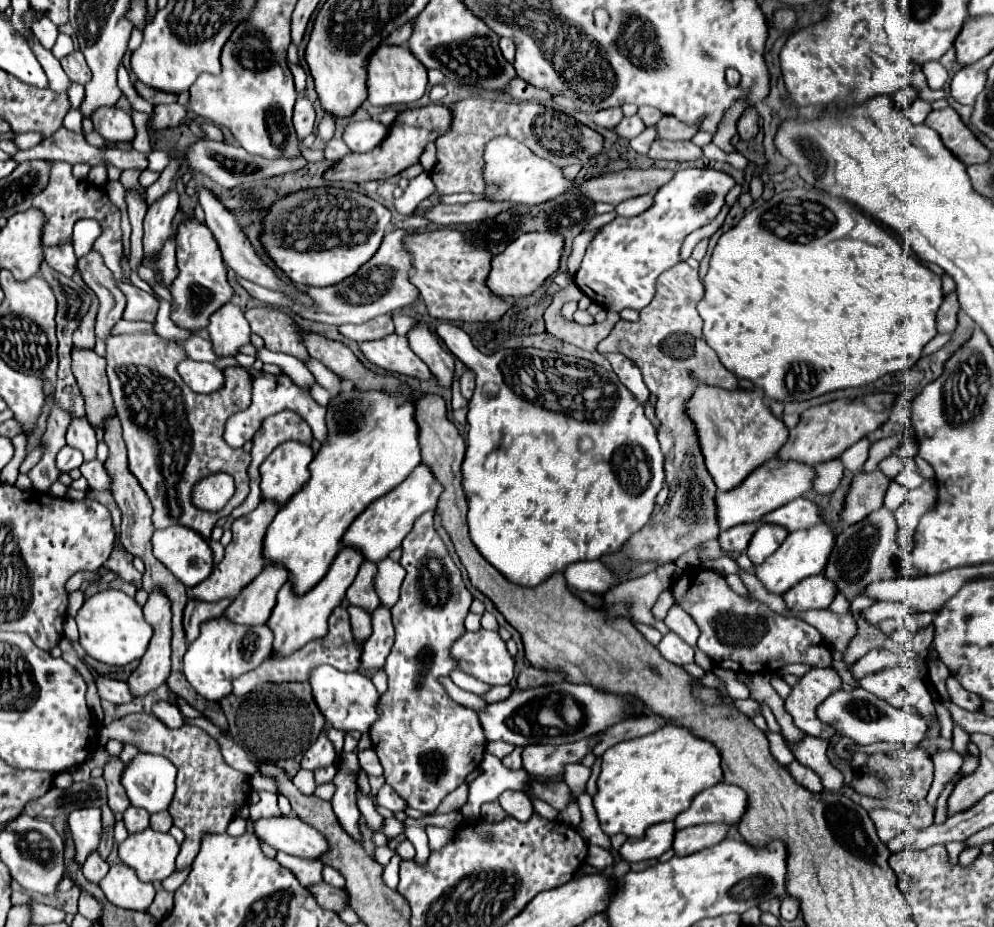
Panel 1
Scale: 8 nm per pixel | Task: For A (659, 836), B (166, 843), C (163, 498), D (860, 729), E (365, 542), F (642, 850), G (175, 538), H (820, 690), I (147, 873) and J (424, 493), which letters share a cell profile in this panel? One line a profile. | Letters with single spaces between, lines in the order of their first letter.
A F
B I
C
D
E J
G
H

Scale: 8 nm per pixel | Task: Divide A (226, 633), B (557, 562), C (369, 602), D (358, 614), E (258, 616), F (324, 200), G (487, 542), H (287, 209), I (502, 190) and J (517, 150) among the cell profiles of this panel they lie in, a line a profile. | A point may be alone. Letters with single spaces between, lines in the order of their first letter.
A
B G
C
D
E
F H
I J

